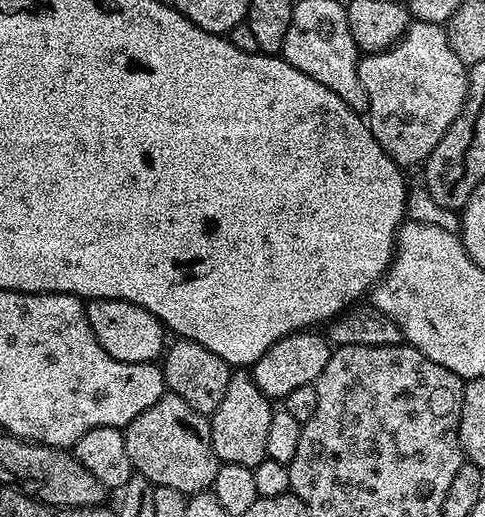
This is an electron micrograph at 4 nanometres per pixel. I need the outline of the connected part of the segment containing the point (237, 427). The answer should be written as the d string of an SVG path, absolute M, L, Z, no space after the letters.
M244 369L237 370L230 377L230 385L226 385L226 393L222 393L222 401L219 403L218 409L210 416L212 425L210 437L214 445L214 453L219 457L221 463L254 468L268 458L266 437L273 410L273 400L265 397L257 389L251 374Z

